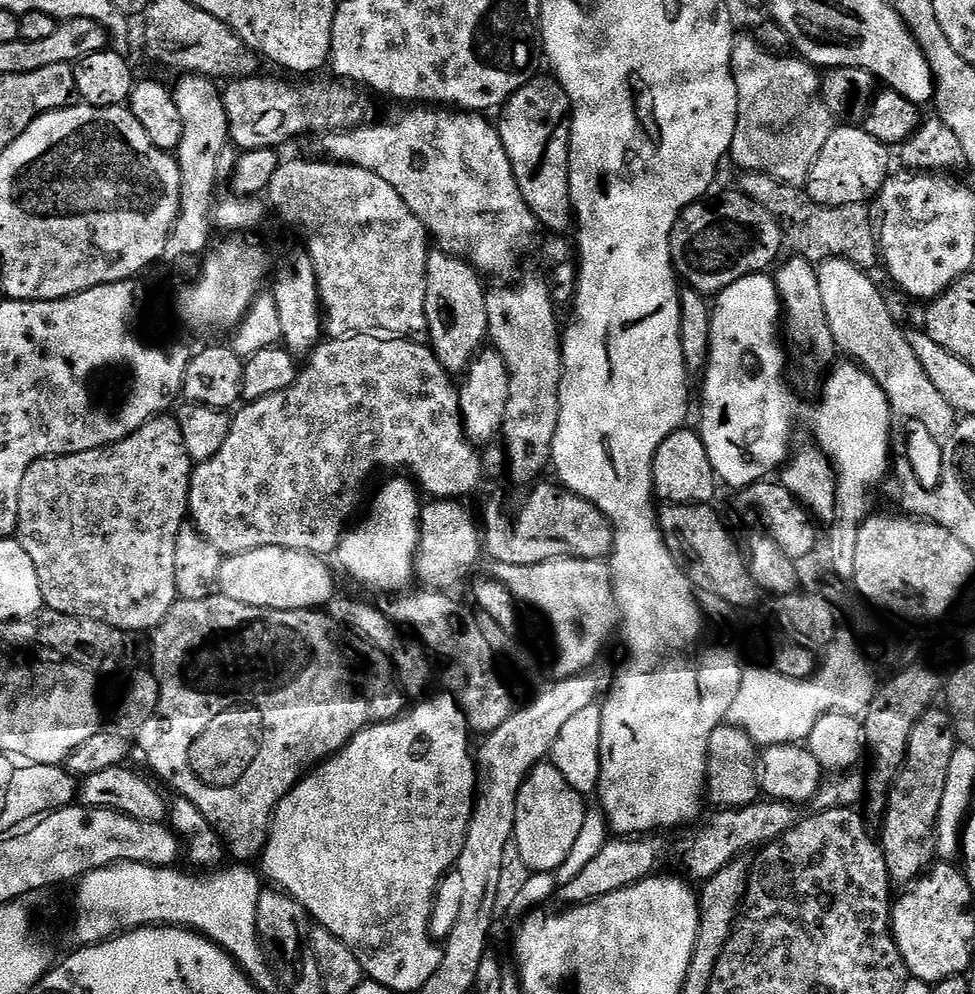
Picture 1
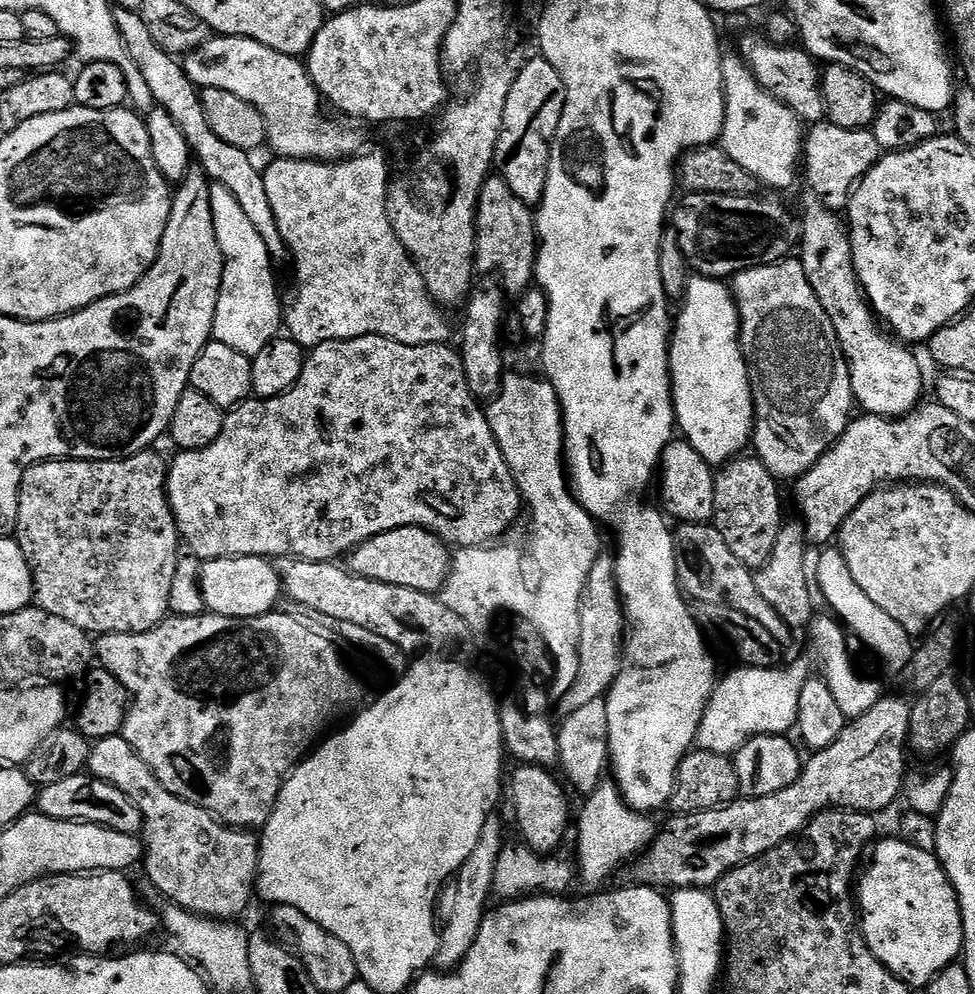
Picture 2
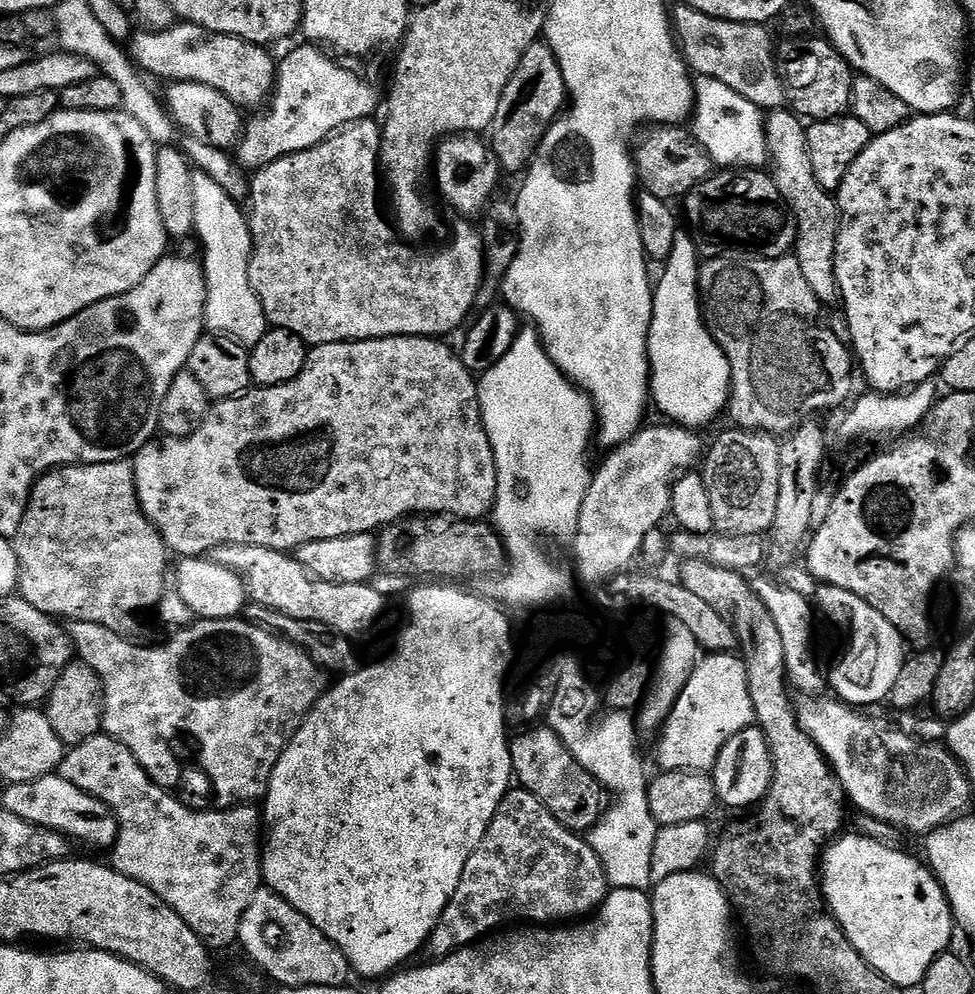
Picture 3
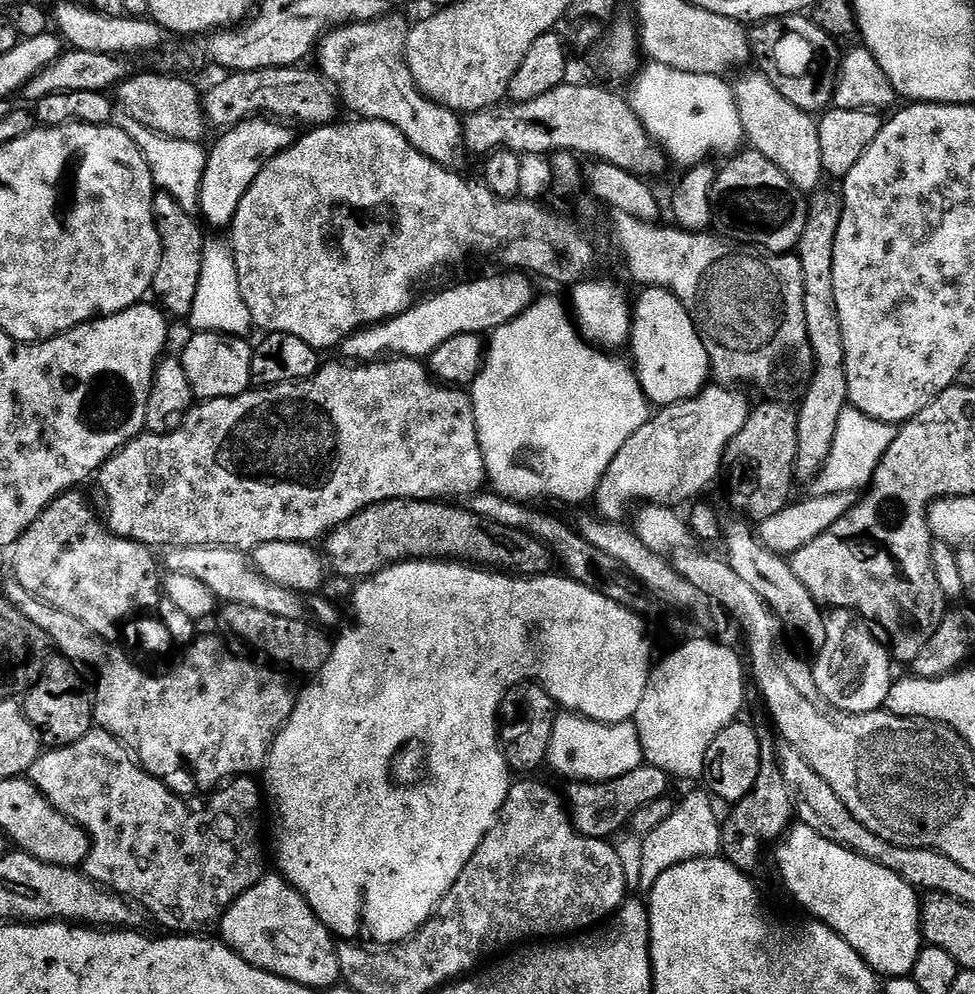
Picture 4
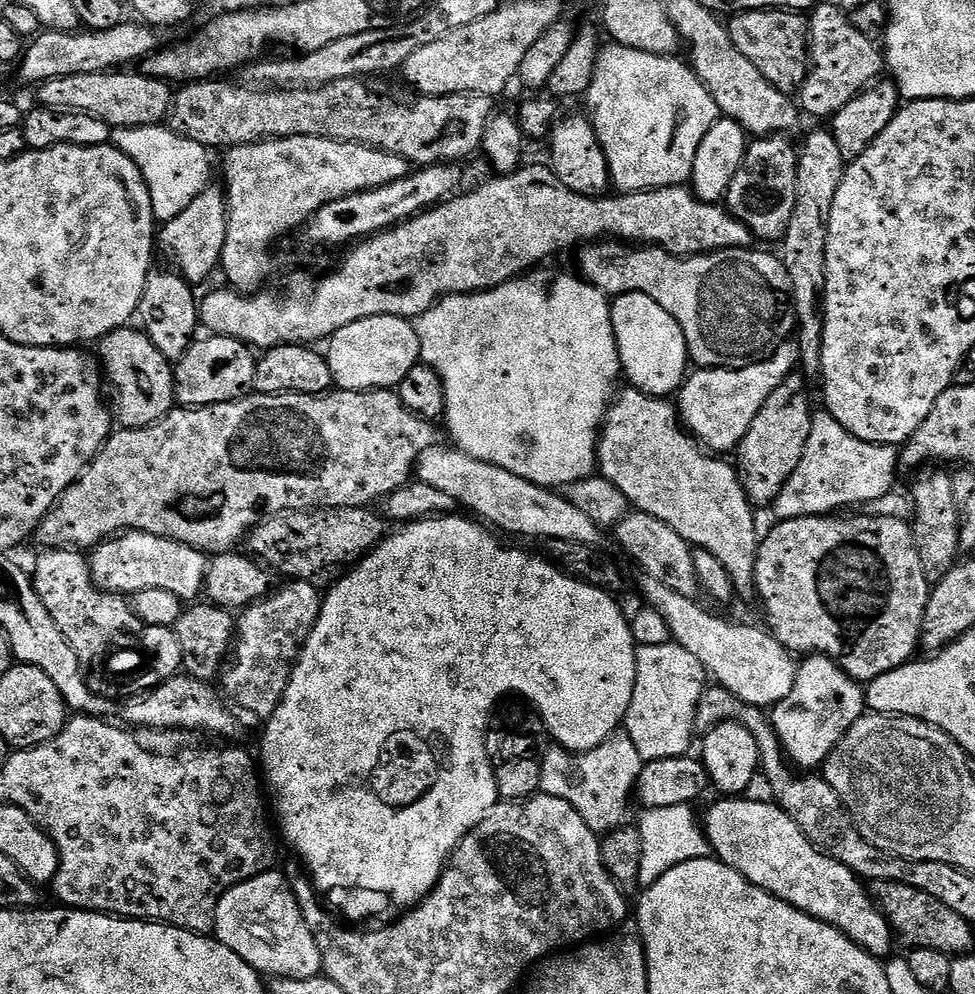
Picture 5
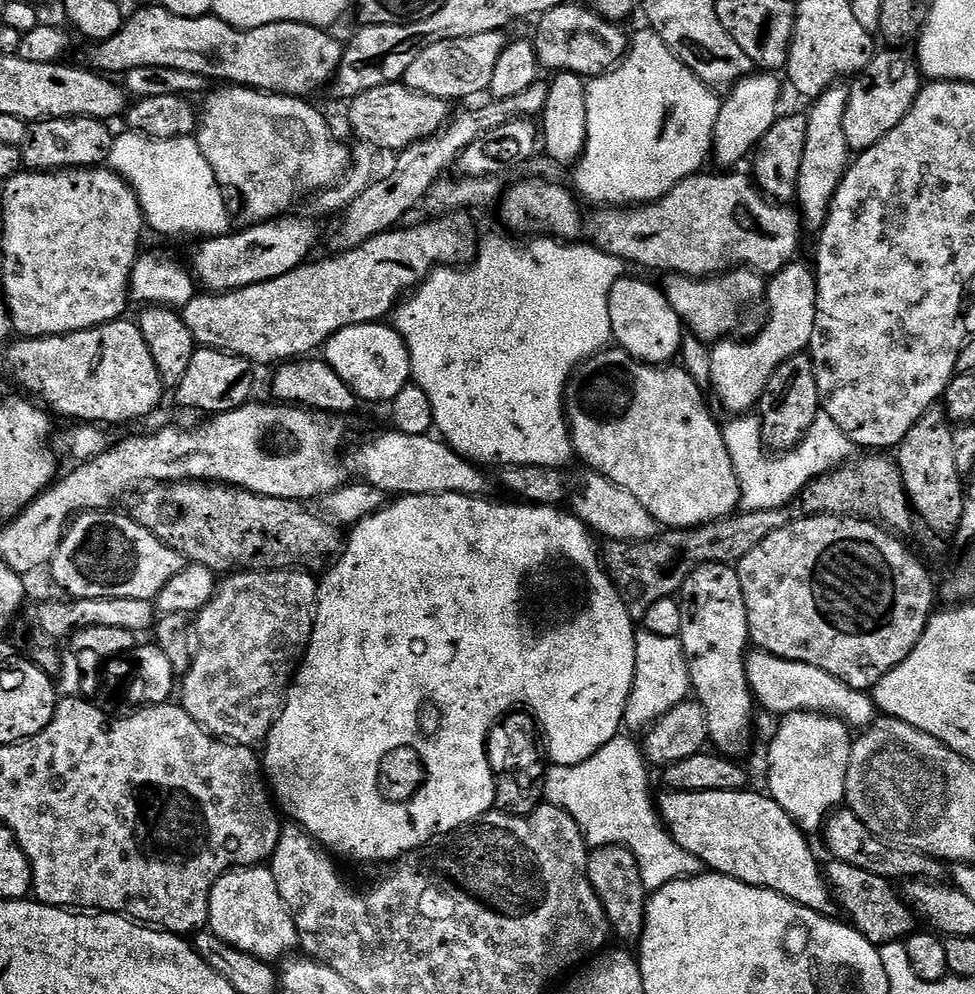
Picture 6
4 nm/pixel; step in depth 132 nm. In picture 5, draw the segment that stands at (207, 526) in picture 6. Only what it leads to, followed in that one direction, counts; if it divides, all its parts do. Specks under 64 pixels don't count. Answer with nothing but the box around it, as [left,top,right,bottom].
[246,506,386,590]

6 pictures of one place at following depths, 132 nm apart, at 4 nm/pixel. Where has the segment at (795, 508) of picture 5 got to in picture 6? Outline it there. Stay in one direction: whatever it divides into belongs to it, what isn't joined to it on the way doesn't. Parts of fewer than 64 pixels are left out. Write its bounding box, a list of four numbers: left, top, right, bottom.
[722,410,856,511]

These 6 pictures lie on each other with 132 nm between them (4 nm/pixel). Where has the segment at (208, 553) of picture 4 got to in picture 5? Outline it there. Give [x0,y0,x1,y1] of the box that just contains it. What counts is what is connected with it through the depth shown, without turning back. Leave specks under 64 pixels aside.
[90,532,209,602]

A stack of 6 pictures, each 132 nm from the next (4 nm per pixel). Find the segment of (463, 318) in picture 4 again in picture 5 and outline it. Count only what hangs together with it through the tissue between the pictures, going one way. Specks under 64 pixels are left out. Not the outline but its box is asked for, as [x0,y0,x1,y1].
[326,316,421,392]

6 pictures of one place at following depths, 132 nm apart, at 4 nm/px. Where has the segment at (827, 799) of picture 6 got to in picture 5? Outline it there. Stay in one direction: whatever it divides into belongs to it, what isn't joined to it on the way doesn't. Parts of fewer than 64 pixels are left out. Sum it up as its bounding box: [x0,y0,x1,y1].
[770,658,866,770]

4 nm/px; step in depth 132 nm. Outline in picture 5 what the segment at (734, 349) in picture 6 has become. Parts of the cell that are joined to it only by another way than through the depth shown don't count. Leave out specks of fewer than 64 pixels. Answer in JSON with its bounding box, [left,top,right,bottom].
[678,342,800,454]

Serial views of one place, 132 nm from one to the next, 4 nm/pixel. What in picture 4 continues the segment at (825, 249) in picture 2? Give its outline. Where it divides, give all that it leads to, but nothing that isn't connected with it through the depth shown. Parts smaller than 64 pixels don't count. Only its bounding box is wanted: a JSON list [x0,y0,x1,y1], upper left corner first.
[734,70,826,194]

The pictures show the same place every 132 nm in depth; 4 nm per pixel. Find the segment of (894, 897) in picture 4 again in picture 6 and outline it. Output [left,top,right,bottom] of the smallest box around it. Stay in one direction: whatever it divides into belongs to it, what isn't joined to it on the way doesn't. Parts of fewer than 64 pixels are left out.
[658,790,838,913]

